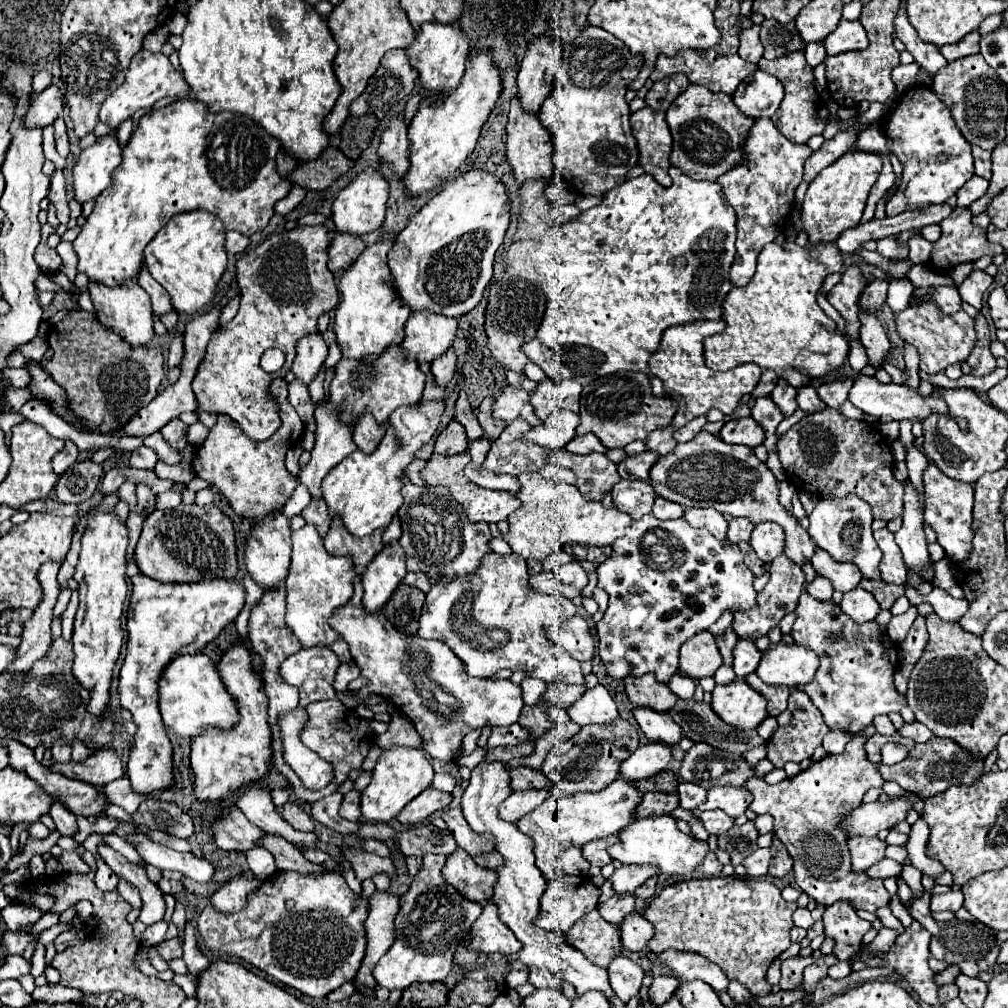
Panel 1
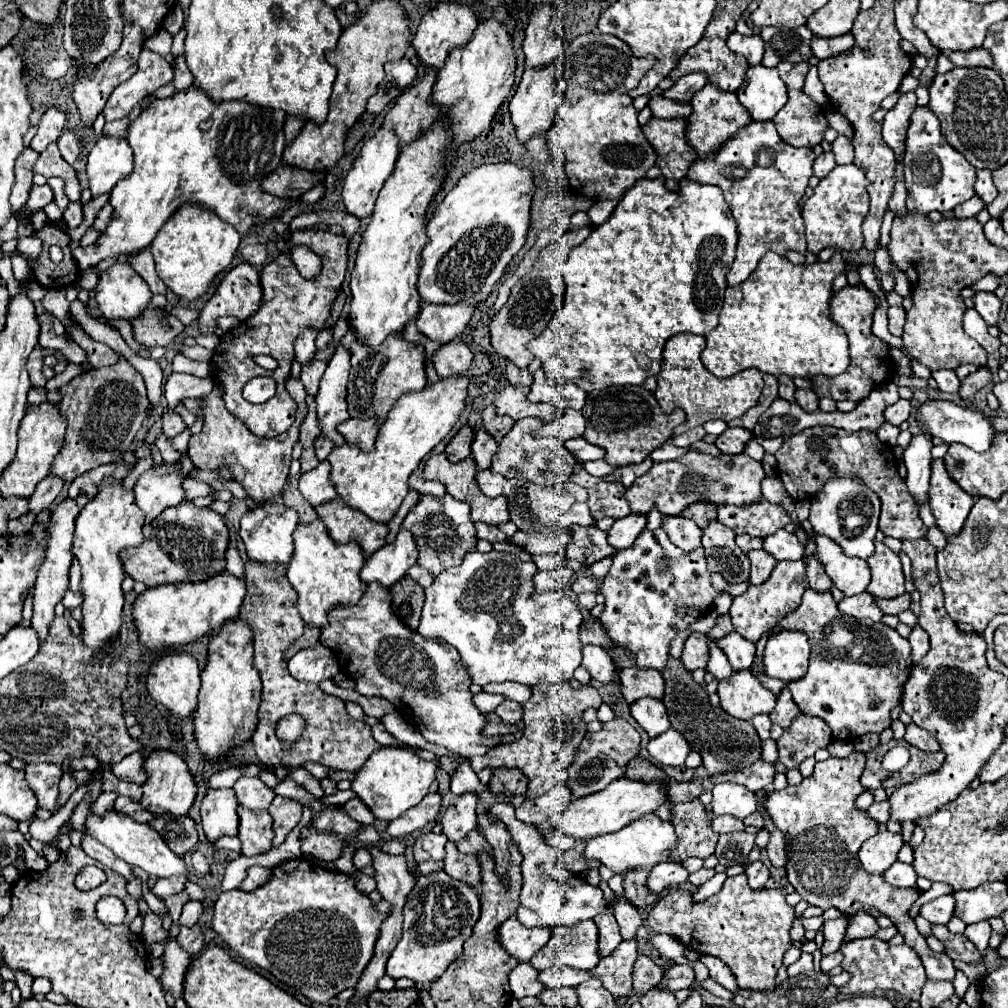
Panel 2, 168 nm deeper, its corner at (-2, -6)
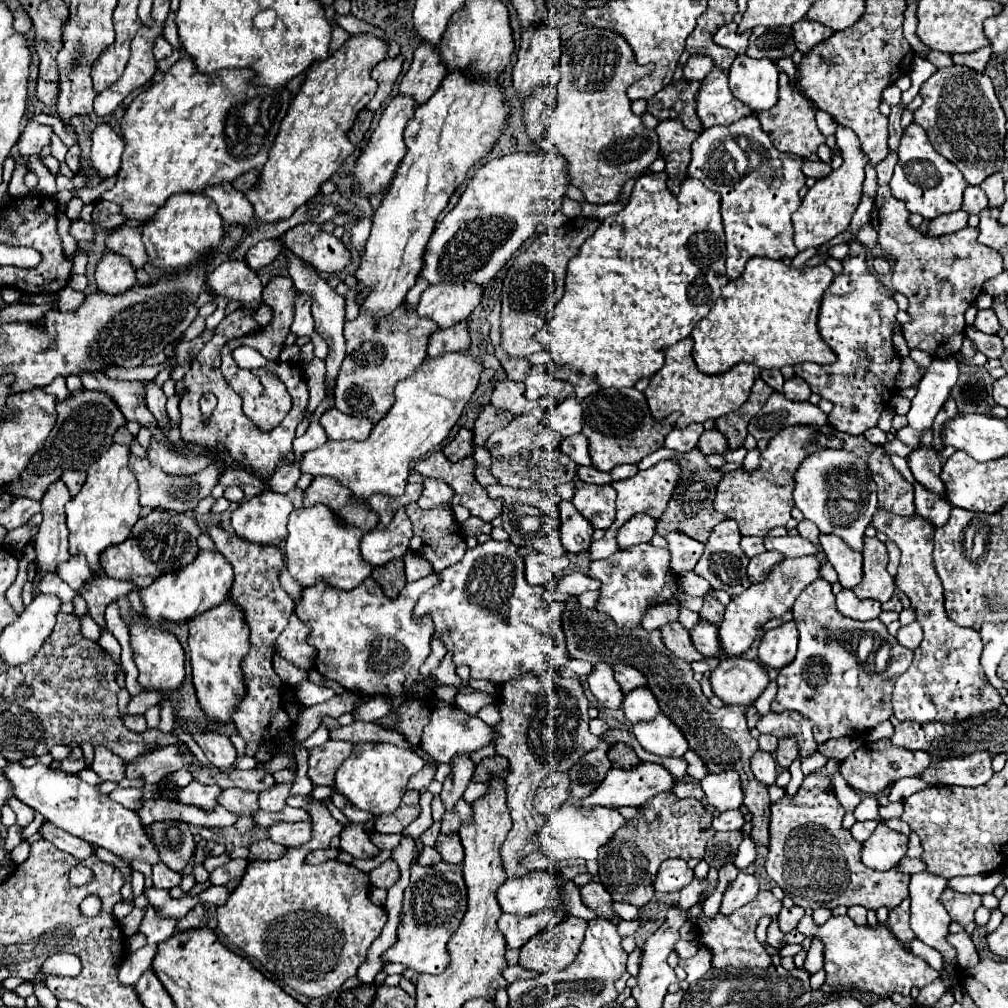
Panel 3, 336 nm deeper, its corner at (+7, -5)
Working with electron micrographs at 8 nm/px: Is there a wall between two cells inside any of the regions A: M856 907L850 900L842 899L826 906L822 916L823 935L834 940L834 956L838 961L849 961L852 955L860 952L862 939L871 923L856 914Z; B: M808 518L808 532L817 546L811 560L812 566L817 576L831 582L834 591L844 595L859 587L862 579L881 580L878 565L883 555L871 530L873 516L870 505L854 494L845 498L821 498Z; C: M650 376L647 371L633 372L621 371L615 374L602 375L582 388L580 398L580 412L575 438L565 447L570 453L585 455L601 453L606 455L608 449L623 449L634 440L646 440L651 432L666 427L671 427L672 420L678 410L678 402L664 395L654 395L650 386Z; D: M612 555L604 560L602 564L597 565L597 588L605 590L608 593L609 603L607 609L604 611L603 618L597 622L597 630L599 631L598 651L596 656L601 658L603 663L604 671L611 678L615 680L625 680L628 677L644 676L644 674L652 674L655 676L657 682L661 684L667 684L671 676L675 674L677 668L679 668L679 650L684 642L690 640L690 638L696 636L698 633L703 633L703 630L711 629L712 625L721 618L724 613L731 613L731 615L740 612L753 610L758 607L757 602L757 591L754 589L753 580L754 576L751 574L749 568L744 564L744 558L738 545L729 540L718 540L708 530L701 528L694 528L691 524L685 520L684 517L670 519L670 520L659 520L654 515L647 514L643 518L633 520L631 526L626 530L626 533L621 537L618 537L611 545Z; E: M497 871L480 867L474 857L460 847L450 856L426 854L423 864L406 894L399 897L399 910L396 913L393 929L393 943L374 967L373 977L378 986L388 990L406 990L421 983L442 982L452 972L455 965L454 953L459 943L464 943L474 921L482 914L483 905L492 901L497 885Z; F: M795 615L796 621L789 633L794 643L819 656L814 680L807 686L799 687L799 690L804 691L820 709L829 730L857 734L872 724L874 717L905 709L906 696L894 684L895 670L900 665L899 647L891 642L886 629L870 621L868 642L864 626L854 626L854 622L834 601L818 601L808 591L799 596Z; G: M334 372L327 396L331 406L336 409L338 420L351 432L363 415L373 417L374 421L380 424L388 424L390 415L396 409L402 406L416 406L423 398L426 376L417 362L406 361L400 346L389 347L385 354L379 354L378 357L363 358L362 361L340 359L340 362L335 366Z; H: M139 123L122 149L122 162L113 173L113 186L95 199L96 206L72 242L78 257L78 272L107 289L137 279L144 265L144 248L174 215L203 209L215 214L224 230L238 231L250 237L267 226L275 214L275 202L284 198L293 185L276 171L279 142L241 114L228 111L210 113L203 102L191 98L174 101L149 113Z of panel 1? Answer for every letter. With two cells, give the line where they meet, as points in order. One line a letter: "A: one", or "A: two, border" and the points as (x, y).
A: one
B: two, border (817, 547), (821, 547), (835, 561), (851, 561), (863, 578)
C: two, border (577, 435), (593, 433), (607, 449)
D: one
E: two, border (447, 856), (441, 870), (443, 880), (464, 897), (482, 905)
F: one
G: one
H: one

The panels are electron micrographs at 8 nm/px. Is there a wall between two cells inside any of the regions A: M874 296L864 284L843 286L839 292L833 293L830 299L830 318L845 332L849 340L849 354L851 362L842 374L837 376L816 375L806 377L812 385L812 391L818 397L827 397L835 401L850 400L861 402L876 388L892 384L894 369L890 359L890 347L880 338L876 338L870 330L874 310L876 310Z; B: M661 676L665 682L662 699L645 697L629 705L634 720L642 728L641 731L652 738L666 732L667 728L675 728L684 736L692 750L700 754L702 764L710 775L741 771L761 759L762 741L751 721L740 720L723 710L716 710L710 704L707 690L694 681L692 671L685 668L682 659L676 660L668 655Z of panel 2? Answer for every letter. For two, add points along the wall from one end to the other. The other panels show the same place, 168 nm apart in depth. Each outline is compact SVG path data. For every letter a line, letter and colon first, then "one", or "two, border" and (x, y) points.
A: one
B: two, border (661, 699), (666, 713), (671, 727)

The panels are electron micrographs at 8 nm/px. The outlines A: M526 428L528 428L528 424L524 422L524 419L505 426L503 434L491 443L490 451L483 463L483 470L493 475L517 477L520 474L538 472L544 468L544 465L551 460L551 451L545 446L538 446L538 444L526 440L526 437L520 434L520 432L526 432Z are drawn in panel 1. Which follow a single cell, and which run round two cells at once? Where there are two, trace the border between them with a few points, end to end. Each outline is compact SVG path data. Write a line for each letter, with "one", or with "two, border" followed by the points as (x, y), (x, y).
A: one

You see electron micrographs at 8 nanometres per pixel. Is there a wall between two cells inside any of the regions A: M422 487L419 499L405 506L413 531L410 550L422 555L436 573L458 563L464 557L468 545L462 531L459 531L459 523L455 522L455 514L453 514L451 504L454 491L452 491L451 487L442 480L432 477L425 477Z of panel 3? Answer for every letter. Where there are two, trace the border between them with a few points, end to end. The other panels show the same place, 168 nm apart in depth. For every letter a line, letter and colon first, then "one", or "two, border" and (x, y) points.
A: two, border (415, 502), (422, 508), (450, 503)

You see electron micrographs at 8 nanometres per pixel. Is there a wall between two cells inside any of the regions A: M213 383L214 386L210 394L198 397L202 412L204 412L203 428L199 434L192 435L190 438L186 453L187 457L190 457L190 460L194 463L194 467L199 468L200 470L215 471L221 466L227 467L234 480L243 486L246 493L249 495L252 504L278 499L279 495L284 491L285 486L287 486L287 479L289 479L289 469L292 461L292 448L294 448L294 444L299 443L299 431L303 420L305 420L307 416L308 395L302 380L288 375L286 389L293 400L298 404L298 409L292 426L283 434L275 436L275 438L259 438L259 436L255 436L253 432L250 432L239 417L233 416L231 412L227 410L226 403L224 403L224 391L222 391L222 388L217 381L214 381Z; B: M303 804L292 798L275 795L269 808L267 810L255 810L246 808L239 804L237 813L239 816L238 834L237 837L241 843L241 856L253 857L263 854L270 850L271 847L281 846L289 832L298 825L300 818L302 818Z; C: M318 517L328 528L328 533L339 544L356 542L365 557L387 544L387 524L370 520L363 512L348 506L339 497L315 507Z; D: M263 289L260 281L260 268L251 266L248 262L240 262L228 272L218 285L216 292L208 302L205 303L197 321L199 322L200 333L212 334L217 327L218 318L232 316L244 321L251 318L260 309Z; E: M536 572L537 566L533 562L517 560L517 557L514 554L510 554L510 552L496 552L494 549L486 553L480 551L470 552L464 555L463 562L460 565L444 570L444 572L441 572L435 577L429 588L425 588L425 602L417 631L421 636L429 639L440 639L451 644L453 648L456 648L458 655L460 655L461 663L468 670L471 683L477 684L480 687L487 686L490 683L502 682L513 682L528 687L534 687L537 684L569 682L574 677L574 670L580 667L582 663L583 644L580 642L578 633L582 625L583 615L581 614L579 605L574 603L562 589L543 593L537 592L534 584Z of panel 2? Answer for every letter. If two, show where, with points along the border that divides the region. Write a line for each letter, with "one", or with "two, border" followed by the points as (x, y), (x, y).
A: one
B: two, border (267, 809), (272, 818), (273, 836), (270, 842), (271, 846)
C: one
D: one
E: one

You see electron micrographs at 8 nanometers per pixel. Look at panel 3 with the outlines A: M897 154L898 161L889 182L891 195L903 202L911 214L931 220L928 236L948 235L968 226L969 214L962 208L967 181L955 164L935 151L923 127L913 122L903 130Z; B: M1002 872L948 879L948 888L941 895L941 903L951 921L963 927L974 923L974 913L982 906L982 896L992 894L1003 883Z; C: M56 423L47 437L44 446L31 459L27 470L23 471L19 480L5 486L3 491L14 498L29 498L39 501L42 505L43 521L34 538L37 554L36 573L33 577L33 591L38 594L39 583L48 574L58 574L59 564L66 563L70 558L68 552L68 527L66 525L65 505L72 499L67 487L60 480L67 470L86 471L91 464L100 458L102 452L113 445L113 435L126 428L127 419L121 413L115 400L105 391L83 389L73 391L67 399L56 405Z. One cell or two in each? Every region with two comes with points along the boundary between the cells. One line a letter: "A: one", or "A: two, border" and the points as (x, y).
A: two, border (961, 208), (949, 213), (939, 214), (931, 220)
B: two, border (948, 888), (950, 887), (962, 892), (976, 892), (982, 895)
C: two, border (59, 480), (46, 490), (40, 501)

